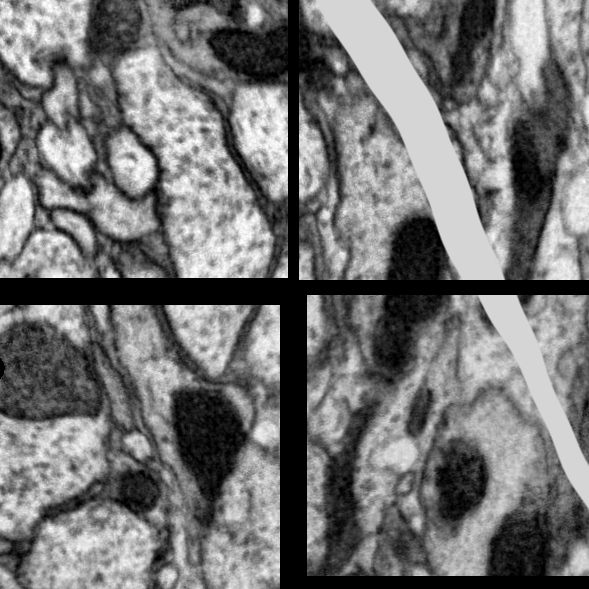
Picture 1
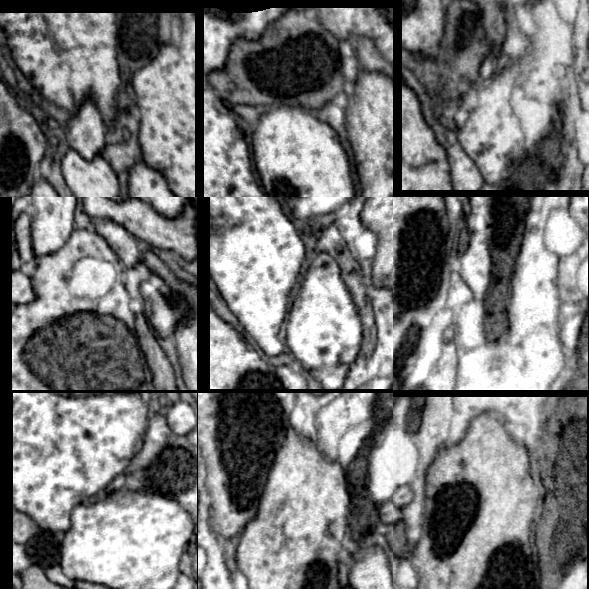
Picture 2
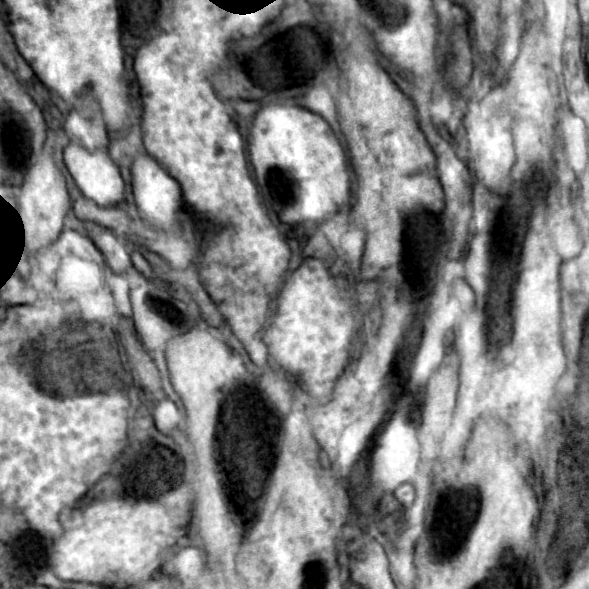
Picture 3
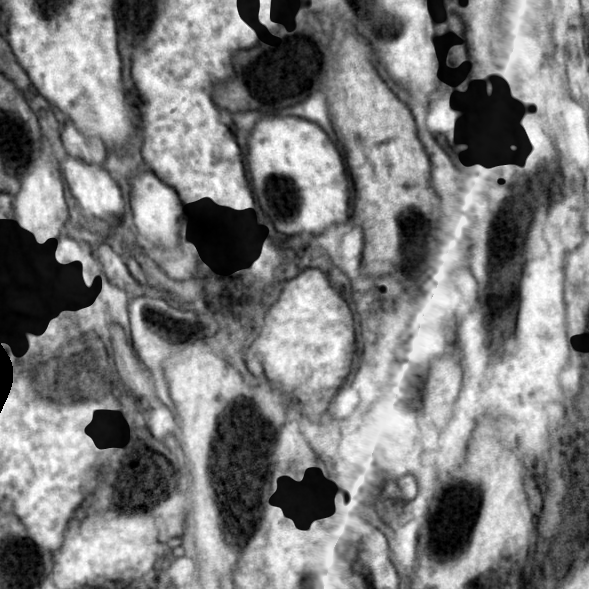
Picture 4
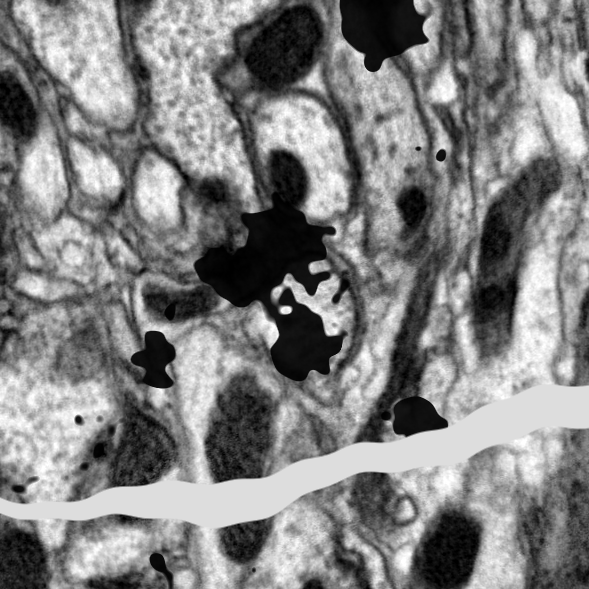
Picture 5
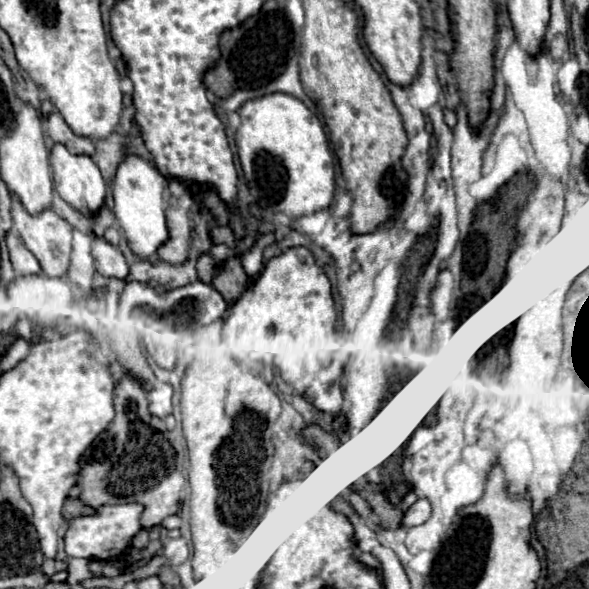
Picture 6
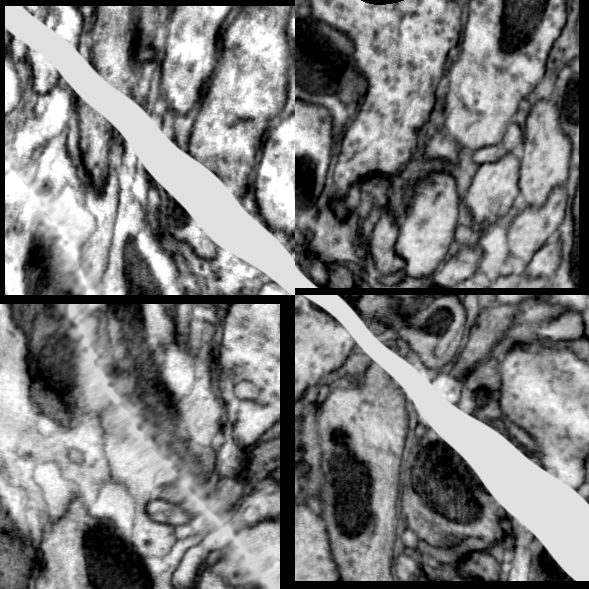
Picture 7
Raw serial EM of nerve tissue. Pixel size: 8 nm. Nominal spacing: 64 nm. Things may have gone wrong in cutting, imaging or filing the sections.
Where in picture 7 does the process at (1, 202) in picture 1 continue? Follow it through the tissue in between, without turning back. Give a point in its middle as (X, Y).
(546, 163)

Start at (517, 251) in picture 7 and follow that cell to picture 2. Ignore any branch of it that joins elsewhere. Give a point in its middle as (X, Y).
(43, 453)

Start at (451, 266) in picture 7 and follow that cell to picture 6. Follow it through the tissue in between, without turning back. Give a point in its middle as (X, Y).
(109, 262)

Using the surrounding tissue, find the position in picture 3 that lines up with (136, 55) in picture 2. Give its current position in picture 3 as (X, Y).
(137, 43)

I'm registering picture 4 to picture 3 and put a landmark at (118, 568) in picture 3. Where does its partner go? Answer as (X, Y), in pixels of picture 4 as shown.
(115, 577)

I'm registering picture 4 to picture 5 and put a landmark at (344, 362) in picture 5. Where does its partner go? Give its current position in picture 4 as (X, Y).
(343, 388)

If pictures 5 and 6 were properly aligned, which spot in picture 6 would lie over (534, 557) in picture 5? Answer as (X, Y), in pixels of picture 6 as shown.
(549, 544)

